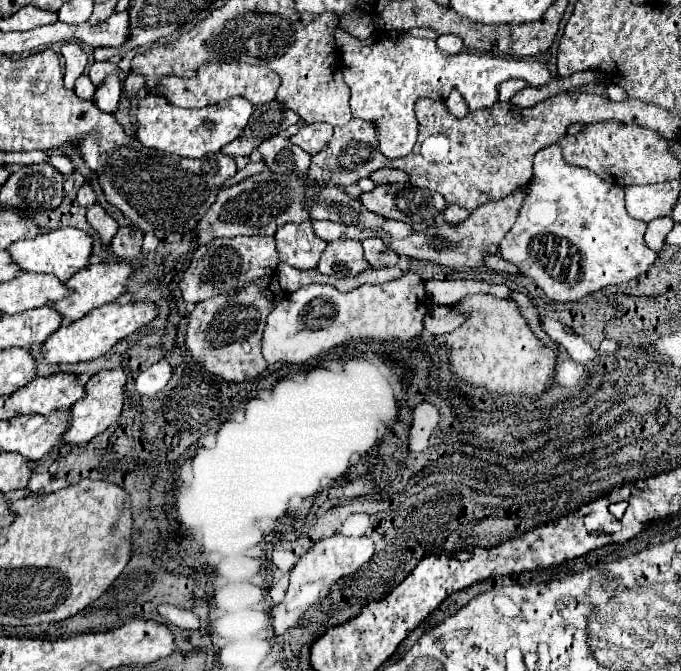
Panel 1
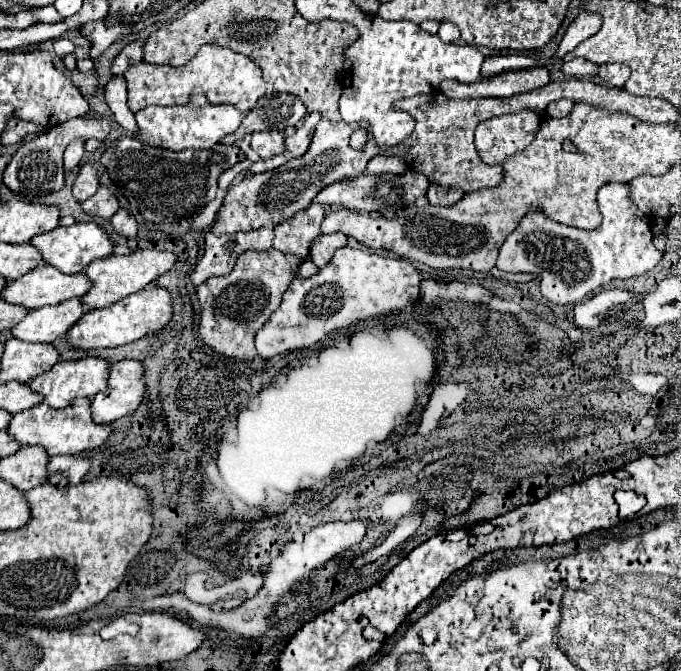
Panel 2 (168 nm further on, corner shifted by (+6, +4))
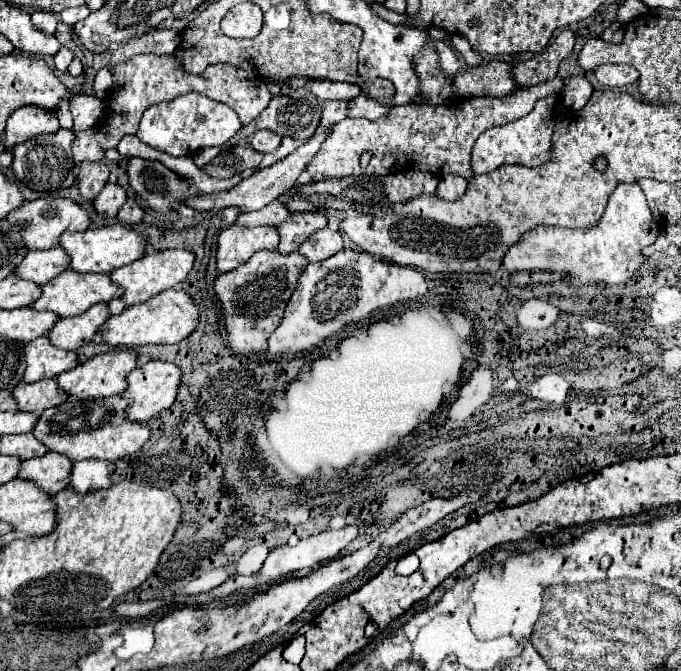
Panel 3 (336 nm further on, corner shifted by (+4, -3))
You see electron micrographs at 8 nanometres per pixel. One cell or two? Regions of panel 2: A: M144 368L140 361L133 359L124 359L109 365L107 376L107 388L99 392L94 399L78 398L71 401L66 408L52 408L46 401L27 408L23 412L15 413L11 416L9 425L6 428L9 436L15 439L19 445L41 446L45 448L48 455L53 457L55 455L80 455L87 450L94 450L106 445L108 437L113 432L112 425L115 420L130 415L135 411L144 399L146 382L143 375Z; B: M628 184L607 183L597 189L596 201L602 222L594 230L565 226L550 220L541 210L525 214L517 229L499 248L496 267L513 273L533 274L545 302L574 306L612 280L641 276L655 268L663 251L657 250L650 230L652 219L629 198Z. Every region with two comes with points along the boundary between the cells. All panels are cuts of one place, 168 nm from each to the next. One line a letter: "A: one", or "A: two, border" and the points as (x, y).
A: two, border (91, 400), (89, 402), (91, 419), (95, 423), (110, 424)
B: one

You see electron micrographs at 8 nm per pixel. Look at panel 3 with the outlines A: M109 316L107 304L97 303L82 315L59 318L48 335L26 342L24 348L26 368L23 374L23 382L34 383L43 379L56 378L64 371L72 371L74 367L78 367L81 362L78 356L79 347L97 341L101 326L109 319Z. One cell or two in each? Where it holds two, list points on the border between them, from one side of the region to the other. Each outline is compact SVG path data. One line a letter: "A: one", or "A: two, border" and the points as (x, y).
A: two, border (46, 335), (59, 348), (77, 351)

